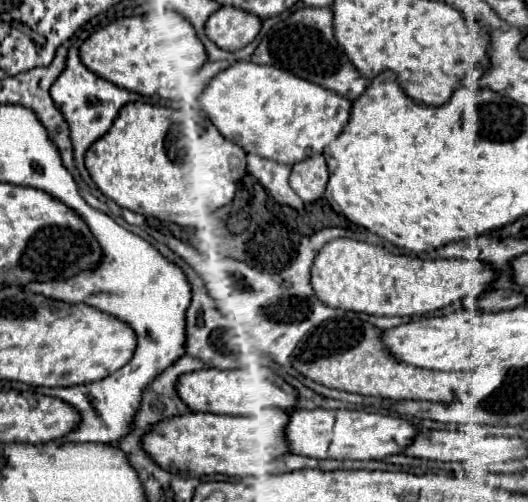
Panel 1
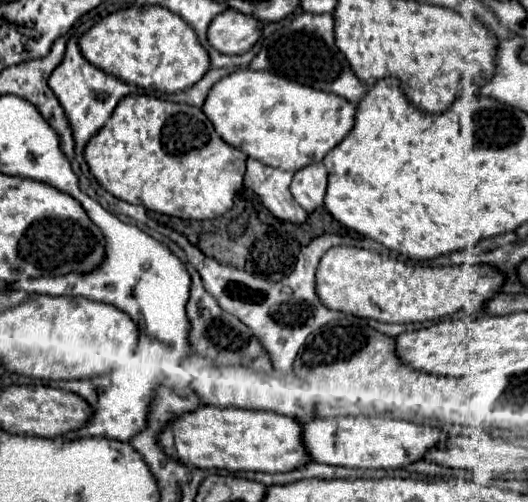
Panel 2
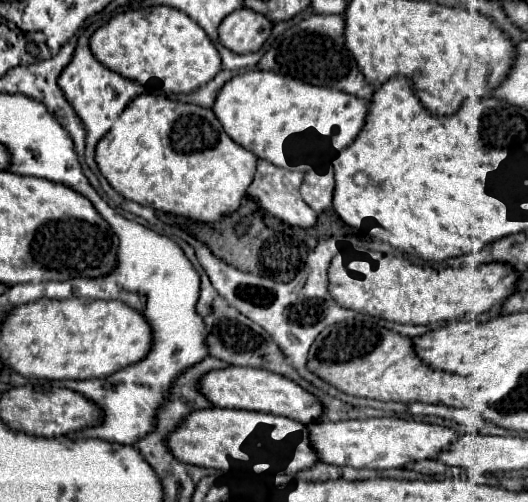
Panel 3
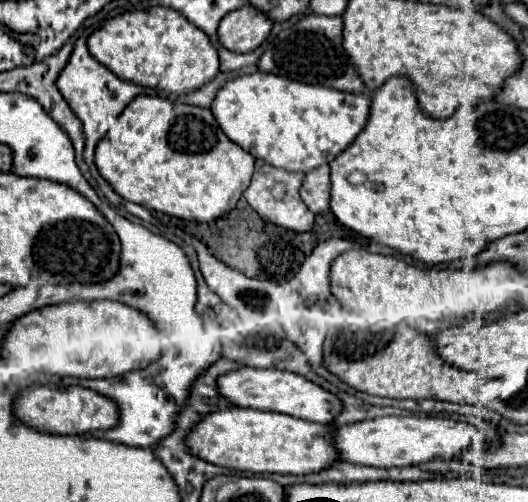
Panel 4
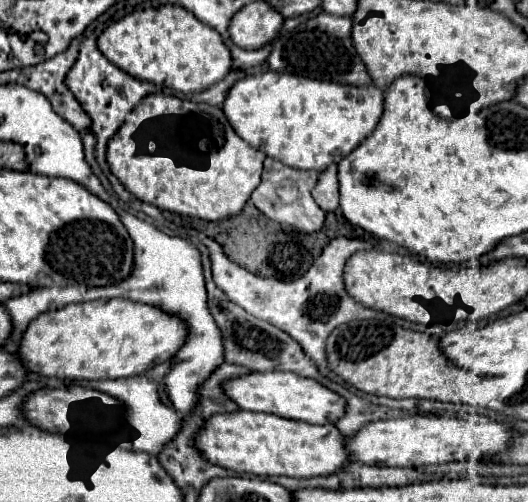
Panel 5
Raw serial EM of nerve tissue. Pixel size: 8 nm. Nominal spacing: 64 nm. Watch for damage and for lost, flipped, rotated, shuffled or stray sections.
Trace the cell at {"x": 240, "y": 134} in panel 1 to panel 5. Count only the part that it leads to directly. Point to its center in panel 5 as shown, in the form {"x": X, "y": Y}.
{"x": 306, "y": 123}

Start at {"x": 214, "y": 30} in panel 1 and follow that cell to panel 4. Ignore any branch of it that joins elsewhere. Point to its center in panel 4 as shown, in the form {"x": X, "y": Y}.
{"x": 244, "y": 29}

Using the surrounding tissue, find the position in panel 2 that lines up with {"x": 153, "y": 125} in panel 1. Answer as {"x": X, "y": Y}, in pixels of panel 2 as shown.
{"x": 147, "y": 117}

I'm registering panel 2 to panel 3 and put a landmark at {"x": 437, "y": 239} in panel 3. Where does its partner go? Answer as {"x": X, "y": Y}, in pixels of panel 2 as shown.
{"x": 432, "y": 238}

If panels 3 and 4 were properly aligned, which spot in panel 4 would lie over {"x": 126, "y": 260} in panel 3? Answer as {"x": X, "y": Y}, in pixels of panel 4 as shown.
{"x": 120, "y": 261}

